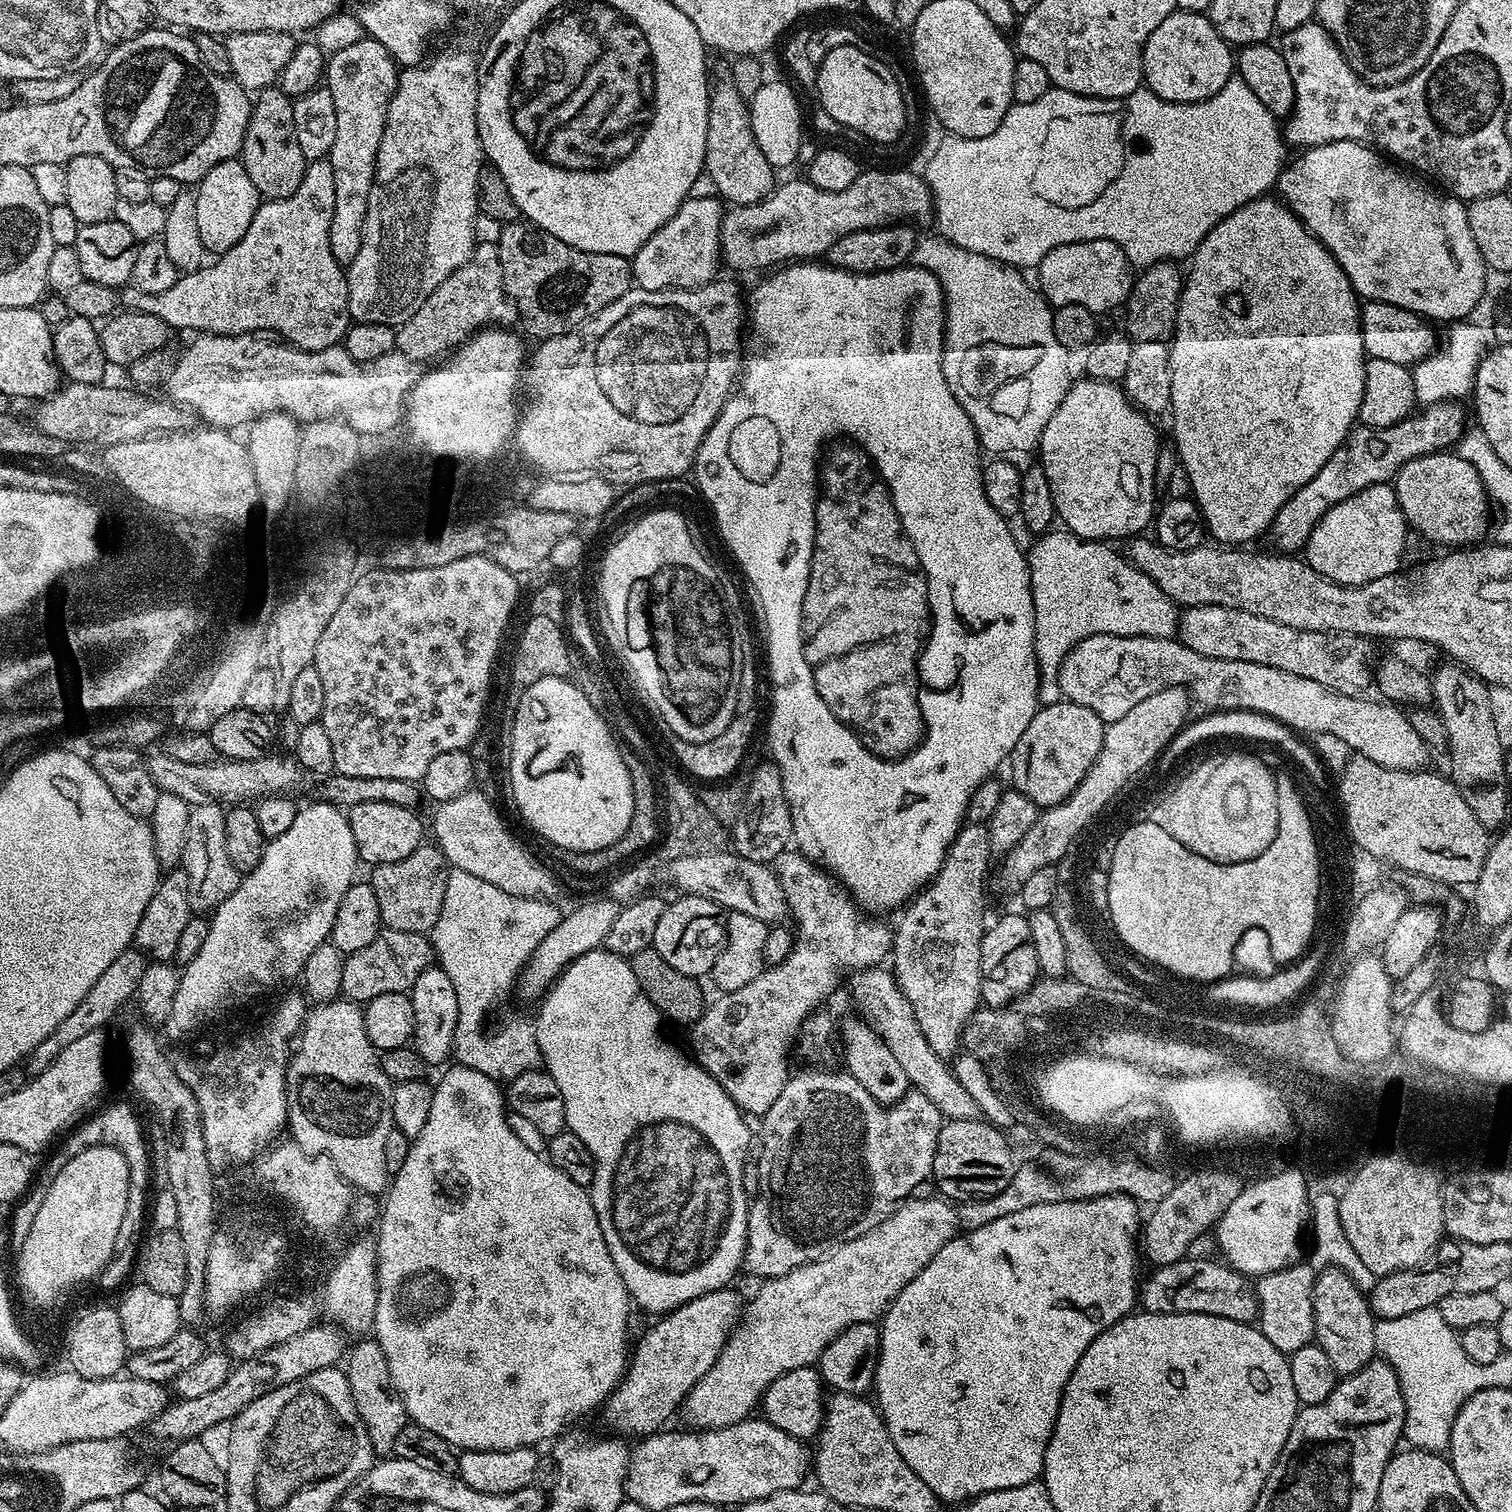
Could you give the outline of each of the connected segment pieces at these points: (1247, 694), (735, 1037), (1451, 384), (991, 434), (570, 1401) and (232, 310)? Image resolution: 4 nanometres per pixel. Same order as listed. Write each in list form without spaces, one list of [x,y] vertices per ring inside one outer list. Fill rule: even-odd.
[[[1094,634],[1075,644],[1060,664],[1060,691],[1063,699],[1086,706],[1086,710],[1094,710],[1094,714],[1098,714],[1098,718],[1106,722],[1126,718],[1131,708],[1138,706],[1142,698],[1150,698],[1150,694],[1178,687],[1188,689],[1191,699],[1195,703],[1197,700],[1198,703],[1205,704],[1208,710],[1257,712],[1276,719],[1297,734],[1313,732],[1316,738],[1334,734],[1335,737],[1342,738],[1355,755],[1370,758],[1370,762],[1378,762],[1378,766],[1414,772],[1427,765],[1424,763],[1428,760],[1429,741],[1424,740],[1422,734],[1414,730],[1414,726],[1410,726],[1408,712],[1397,705],[1381,702],[1379,699],[1364,700],[1368,698],[1363,695],[1338,694],[1332,688],[1322,686],[1322,682],[1314,682],[1311,678],[1298,678],[1298,674],[1290,674],[1287,670],[1274,670],[1274,666],[1262,666],[1262,662],[1206,658],[1184,647],[1176,638]]]
[[[785,850],[778,854],[774,861],[774,871],[782,886],[782,894],[786,894],[786,902],[790,909],[790,920],[794,925],[794,943],[792,952],[786,962],[765,967],[763,972],[754,978],[742,990],[734,990],[717,995],[717,1000],[705,1007],[695,1024],[691,1025],[688,1044],[692,1047],[691,1059],[701,1068],[709,1072],[726,1094],[740,1107],[741,1112],[749,1117],[763,1117],[778,1094],[786,1086],[790,1075],[788,1069],[788,1047],[793,1047],[794,1038],[799,1037],[804,1021],[821,1007],[820,1004],[836,988],[836,979],[840,976],[840,967],[849,964],[849,969],[859,970],[879,965],[880,960],[892,950],[893,929],[884,924],[875,924],[875,919],[862,914],[847,888],[829,874],[820,865],[807,860],[799,850]]]
[[[1456,322],[1451,325],[1452,328],[1448,332],[1448,337],[1443,337],[1442,347],[1433,352],[1431,356],[1419,362],[1412,368],[1412,377],[1414,378],[1414,394],[1416,395],[1417,405],[1427,406],[1429,404],[1441,404],[1443,400],[1452,400],[1453,398],[1464,398],[1464,396],[1473,391],[1474,381],[1476,379],[1476,371],[1480,365],[1480,359],[1484,353],[1489,351],[1488,336],[1490,340],[1490,332],[1483,328],[1480,324],[1468,324],[1472,322]]]
[[[939,234],[917,239],[911,263],[931,270],[944,291],[942,374],[946,374],[954,398],[958,398],[966,414],[970,414],[981,449],[985,453],[992,452],[988,454],[1028,452],[1031,448],[1033,451],[1039,445],[1042,430],[1046,430],[1046,422],[1050,422],[1074,382],[1072,364],[1068,361],[1069,349],[1054,338],[1053,309],[1048,301],[1009,264],[986,258],[986,254],[974,254],[974,250],[952,244]]]
[[[461,1064],[452,1066],[452,1069],[440,1080],[440,1085],[435,1085],[430,1102],[430,1118],[426,1118],[426,1126],[411,1141],[409,1154],[402,1164],[402,1168],[391,1177],[390,1183],[383,1193],[382,1203],[378,1208],[378,1223],[375,1225],[374,1239],[376,1242],[376,1281],[378,1282],[378,1306],[374,1306],[371,1331],[374,1339],[382,1346],[382,1354],[386,1354],[386,1362],[390,1366],[390,1378],[392,1387],[408,1411],[411,1423],[418,1426],[426,1426],[426,1430],[434,1430],[438,1438],[442,1438],[451,1444],[456,1450],[514,1450],[515,1448],[531,1448],[540,1446],[543,1440],[555,1441],[565,1430],[571,1429],[579,1416],[584,1416],[594,1408],[599,1409],[604,1401],[612,1395],[617,1384],[623,1379],[626,1365],[630,1360],[630,1340],[628,1344],[628,1308],[630,1309],[630,1297],[622,1278],[618,1274],[618,1266],[614,1266],[614,1258],[610,1258],[610,1250],[606,1246],[606,1238],[602,1238],[602,1226],[598,1226],[598,1214],[594,1214],[592,1197],[588,1188],[578,1186],[571,1178],[566,1178],[562,1170],[552,1165],[551,1160],[541,1153],[528,1149],[518,1134],[514,1134],[512,1121],[506,1111],[506,1096],[501,1085],[491,1080],[486,1074],[482,1074],[473,1068],[467,1068]]]
[[[327,158],[313,160],[302,174],[302,186],[290,194],[290,198],[281,200],[264,200],[254,214],[254,222],[250,222],[250,230],[242,234],[242,238],[229,252],[219,253],[218,258],[211,264],[205,263],[197,272],[185,272],[177,275],[174,286],[162,290],[162,294],[146,294],[142,290],[125,286],[119,289],[118,300],[125,309],[135,310],[142,314],[154,314],[154,318],[162,318],[162,322],[168,324],[169,329],[193,328],[193,333],[207,334],[209,336],[246,336],[249,334],[272,334],[277,332],[277,337],[283,338],[291,347],[301,348],[303,352],[317,352],[327,348],[337,347],[343,341],[350,327],[348,315],[348,277],[345,269],[336,261],[333,252],[330,251],[330,218],[334,218],[334,170]]]

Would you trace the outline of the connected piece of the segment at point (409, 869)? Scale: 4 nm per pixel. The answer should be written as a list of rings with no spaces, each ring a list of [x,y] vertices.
[[[432,842],[420,843],[414,850],[414,854],[400,859],[399,862],[375,865],[371,869],[370,883],[374,890],[374,898],[378,898],[378,914],[381,925],[384,928],[393,928],[394,930],[431,933],[434,922],[438,922],[438,914],[442,912],[442,898],[446,898],[446,882],[449,871],[448,860]]]

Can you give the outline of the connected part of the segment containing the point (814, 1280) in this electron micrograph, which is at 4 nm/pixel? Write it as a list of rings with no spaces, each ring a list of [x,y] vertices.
[[[925,1198],[908,1200],[886,1222],[878,1222],[874,1230],[858,1238],[837,1244],[832,1251],[797,1268],[790,1274],[774,1276],[763,1281],[752,1301],[747,1301],[742,1319],[732,1329],[732,1335],[718,1354],[714,1366],[702,1374],[700,1381],[688,1391],[682,1405],[682,1416],[696,1430],[734,1426],[740,1420],[749,1419],[764,1399],[764,1391],[782,1374],[790,1370],[813,1367],[820,1355],[850,1326],[879,1321],[888,1311],[888,1305],[896,1295],[946,1246],[946,1242],[958,1235],[958,1212],[947,1199]]]

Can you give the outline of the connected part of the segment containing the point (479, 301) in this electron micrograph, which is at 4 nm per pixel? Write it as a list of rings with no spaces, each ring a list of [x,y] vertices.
[[[477,244],[470,259],[454,270],[446,282],[439,284],[434,294],[430,294],[430,298],[426,298],[426,302],[422,302],[422,306],[406,318],[406,322],[398,325],[396,351],[417,362],[435,361],[465,344],[477,332],[493,326],[511,329],[512,323],[515,325],[517,320],[514,302],[504,295],[499,247],[495,244]]]

